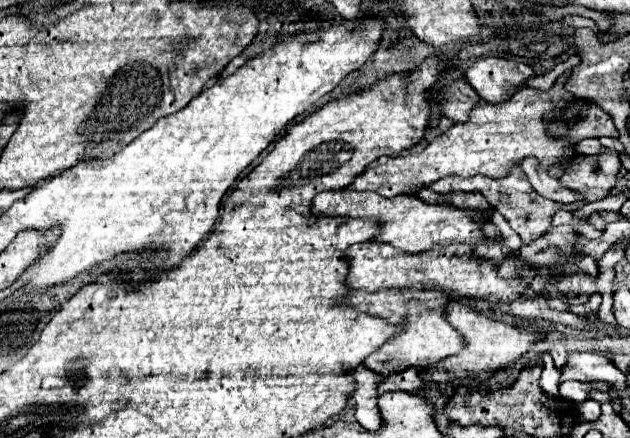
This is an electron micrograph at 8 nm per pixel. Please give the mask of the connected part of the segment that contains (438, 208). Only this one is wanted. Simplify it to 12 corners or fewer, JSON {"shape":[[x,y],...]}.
{"shape":[[323,191],[313,213],[379,217],[375,241],[407,253],[485,243],[491,211]]}

